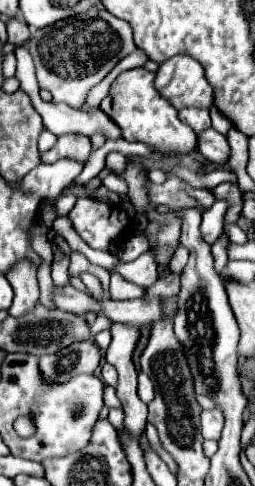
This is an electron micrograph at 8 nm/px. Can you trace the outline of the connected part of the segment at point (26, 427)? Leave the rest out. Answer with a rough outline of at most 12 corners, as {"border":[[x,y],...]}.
{"border":[[29,415],[17,419],[17,433],[31,437],[35,433],[35,423]]}

